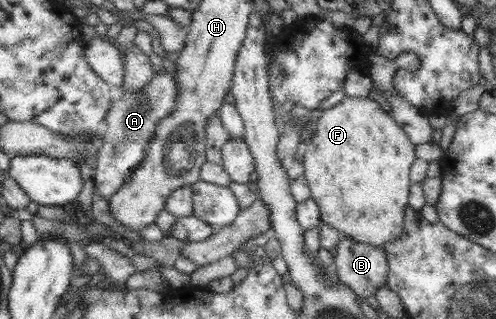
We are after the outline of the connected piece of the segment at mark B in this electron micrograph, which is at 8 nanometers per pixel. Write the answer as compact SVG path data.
M342 236L335 249L332 267L341 286L353 290L355 297L366 299L386 284L386 253L382 247L358 243Z

